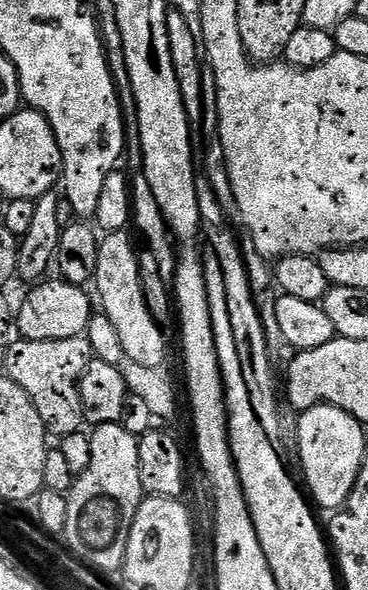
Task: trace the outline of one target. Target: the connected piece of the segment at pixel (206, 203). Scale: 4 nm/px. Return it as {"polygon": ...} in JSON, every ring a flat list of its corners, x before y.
{"polygon":[[204,174,196,179,196,202,200,204,201,235,206,236,209,251,216,254,216,262,220,262,220,270,224,274,224,290,228,297,228,318,232,322,232,331,236,337,236,350,240,353,240,370,244,370,244,382,248,386,248,395,252,398,252,410,256,410,256,418,260,418,260,426,264,426,264,434,277,441,283,435,278,417,280,401,280,384,274,381,276,364,269,358,269,342,266,341,262,316,258,313,252,286,248,278,245,258,239,244,239,237,231,226,224,226,228,219,227,209,218,201,219,193,208,190,208,182,204,182]]}

